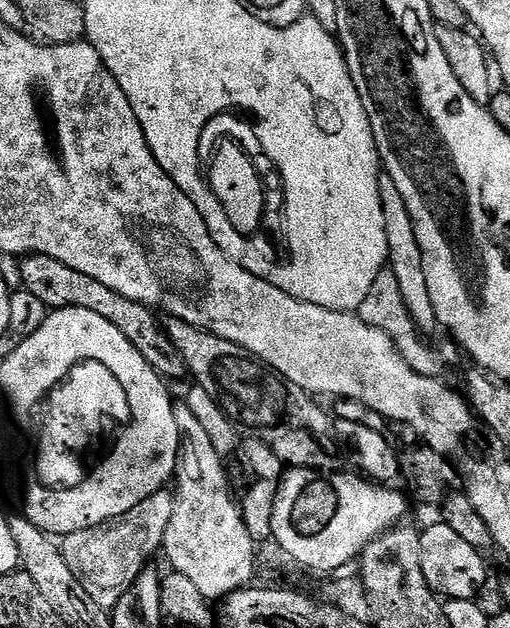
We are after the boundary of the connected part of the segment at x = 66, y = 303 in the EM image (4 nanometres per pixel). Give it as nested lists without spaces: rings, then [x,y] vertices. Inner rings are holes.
[[[29,256],[20,264],[23,264],[19,268],[20,274],[23,275],[22,287],[26,291],[37,294],[37,298],[41,298],[41,302],[45,302],[48,309],[84,308],[93,310],[93,314],[101,314],[101,318],[113,322],[113,326],[117,326],[117,330],[121,330],[121,334],[125,334],[125,338],[129,338],[129,342],[133,342],[135,349],[147,359],[149,366],[153,366],[160,376],[171,381],[177,379],[178,376],[186,377],[188,375],[187,363],[183,361],[181,354],[168,338],[166,327],[161,320],[158,320],[160,317],[148,305],[133,302],[129,298],[109,290],[109,286],[101,286],[101,282],[48,256]]]

